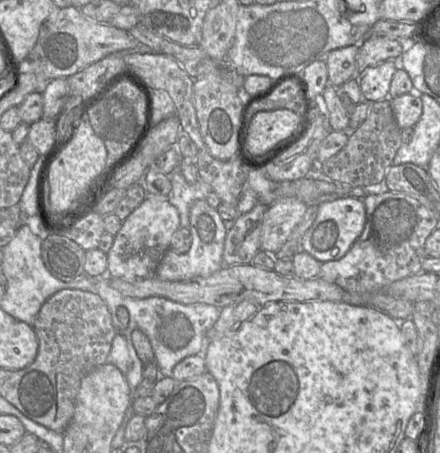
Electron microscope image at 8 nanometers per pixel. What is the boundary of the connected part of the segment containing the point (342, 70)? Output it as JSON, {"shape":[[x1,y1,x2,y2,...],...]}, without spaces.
{"shape":[[359,45,333,50,325,57,329,84,339,87,357,74,356,56]]}

